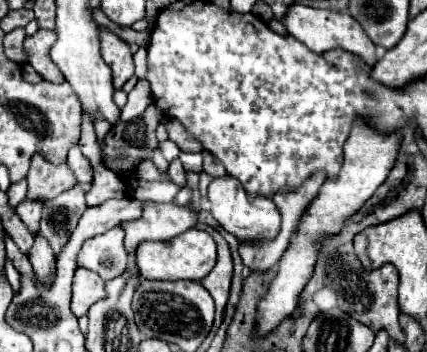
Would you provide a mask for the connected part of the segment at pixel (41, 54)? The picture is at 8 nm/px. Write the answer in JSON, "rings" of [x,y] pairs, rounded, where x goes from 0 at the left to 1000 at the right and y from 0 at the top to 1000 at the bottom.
{"rings":[[[91,82],[82,99],[59,105],[59,145],[63,145],[68,179],[82,190],[82,202],[91,213],[101,213],[101,224],[124,230],[124,236],[143,236],[148,213],[115,162],[115,139],[129,122],[129,111],[133,111],[129,88]]]}

